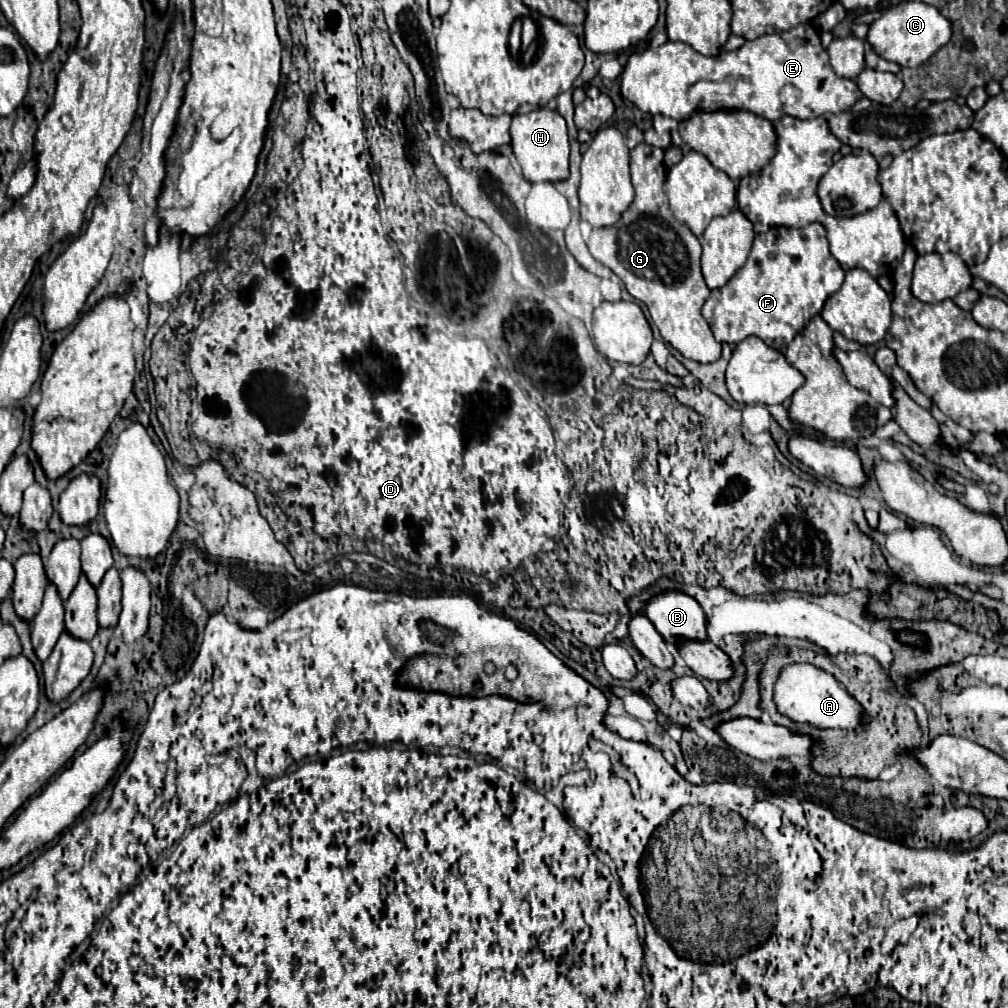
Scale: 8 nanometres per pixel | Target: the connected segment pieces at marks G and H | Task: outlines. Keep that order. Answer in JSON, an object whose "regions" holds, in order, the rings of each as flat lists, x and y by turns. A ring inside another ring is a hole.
{"regions":[[[638,143,632,147,630,175,636,189,632,205,614,225,592,231,588,249,594,259,622,279,624,287,634,299,648,307,666,343,692,361,712,363,720,355,720,343,712,337,712,331,700,313,710,295,700,271,702,247,698,237,682,221,678,221,670,209,664,193,664,151,648,143]],[[546,107,534,109,524,115,514,115,510,125,512,135,512,149,516,159,522,165,522,173,528,181,562,181,568,179,568,133,566,121,558,111,550,111]]]}

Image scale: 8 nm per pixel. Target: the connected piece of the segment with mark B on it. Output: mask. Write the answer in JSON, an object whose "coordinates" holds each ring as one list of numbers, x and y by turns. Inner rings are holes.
{"coordinates":[[664,591,650,597,644,603,644,615,666,641,706,639,704,611,694,597,682,591]]}

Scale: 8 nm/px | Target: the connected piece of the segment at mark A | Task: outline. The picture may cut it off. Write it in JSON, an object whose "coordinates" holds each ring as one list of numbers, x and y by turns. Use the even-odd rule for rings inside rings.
{"coordinates":[[810,663,786,665,774,683,774,703,778,711,794,721,810,723,818,729,856,729,862,719,862,705,844,689,838,679]]}

